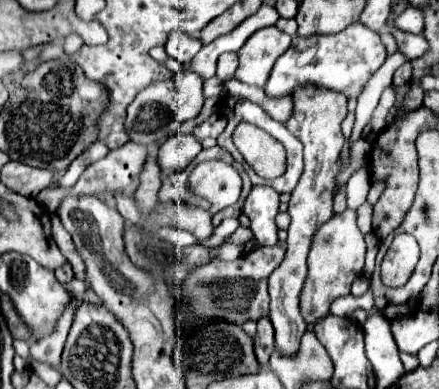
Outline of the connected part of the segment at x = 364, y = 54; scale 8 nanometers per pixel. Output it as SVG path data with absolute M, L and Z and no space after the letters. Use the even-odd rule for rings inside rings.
M280 18L276 26L292 36L292 46L276 60L272 74L266 82L266 92L272 96L280 94L292 94L298 84L312 82L316 86L324 86L330 90L336 90L348 98L356 98L368 78L384 64L386 60L386 48L380 42L380 36L366 28L362 22L354 22L346 30L336 35L314 34L310 37L300 38L296 36L296 20L294 18Z

